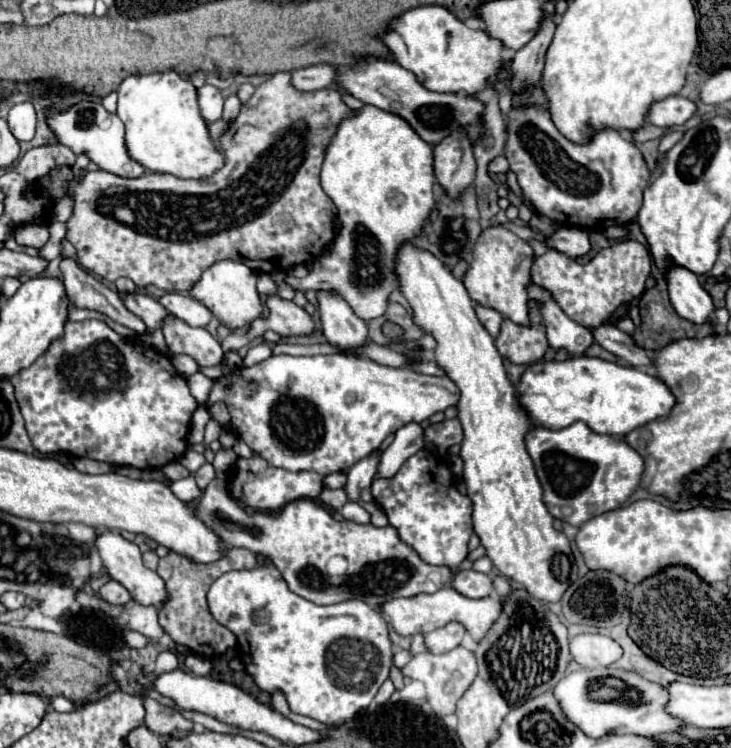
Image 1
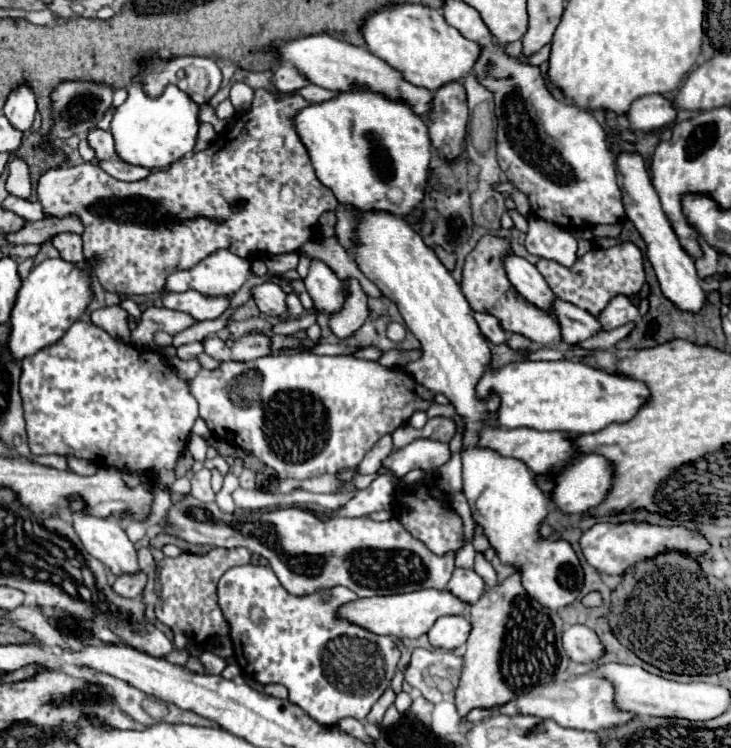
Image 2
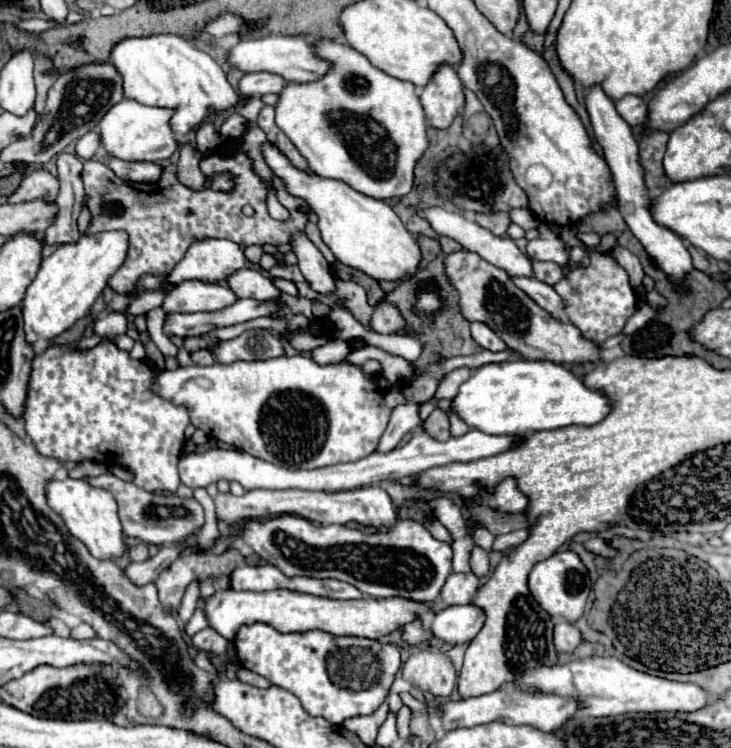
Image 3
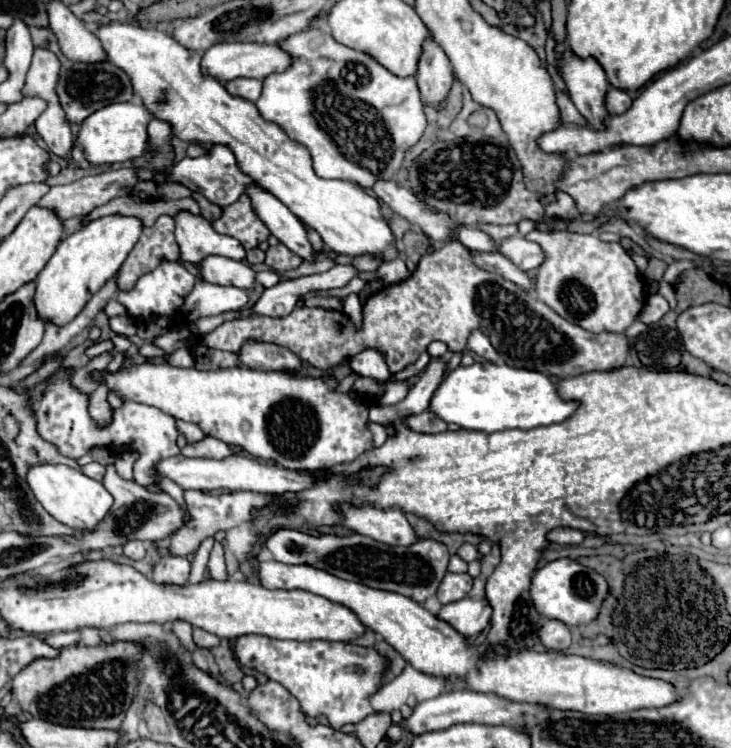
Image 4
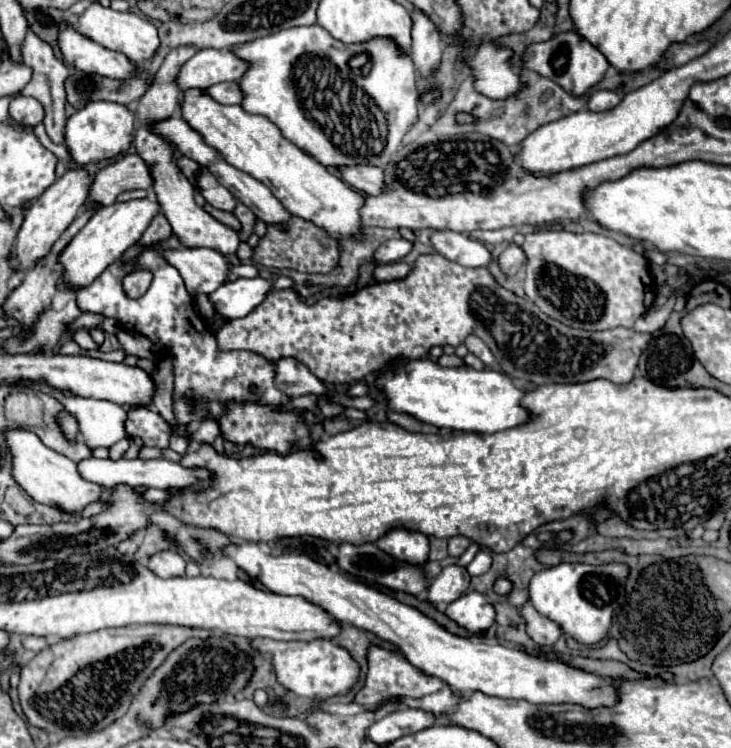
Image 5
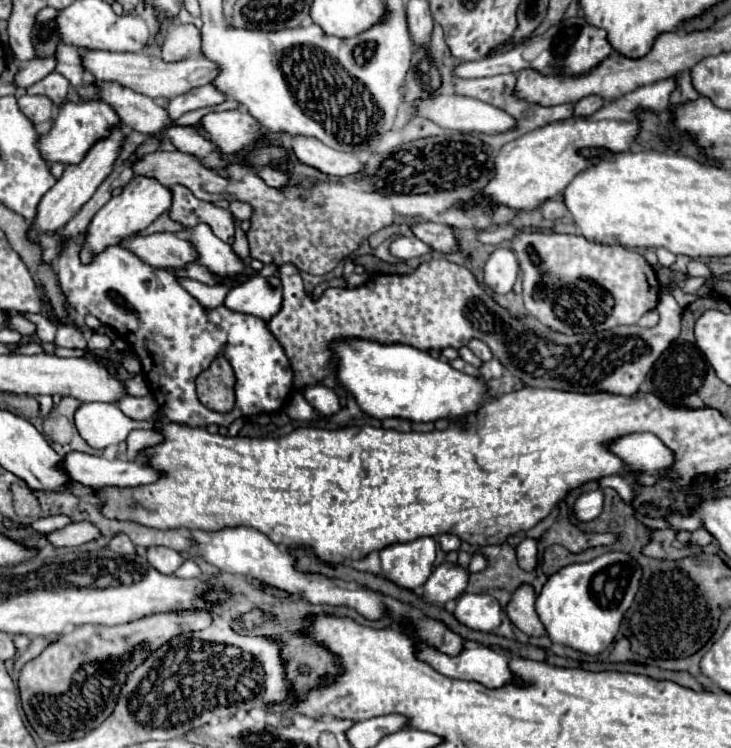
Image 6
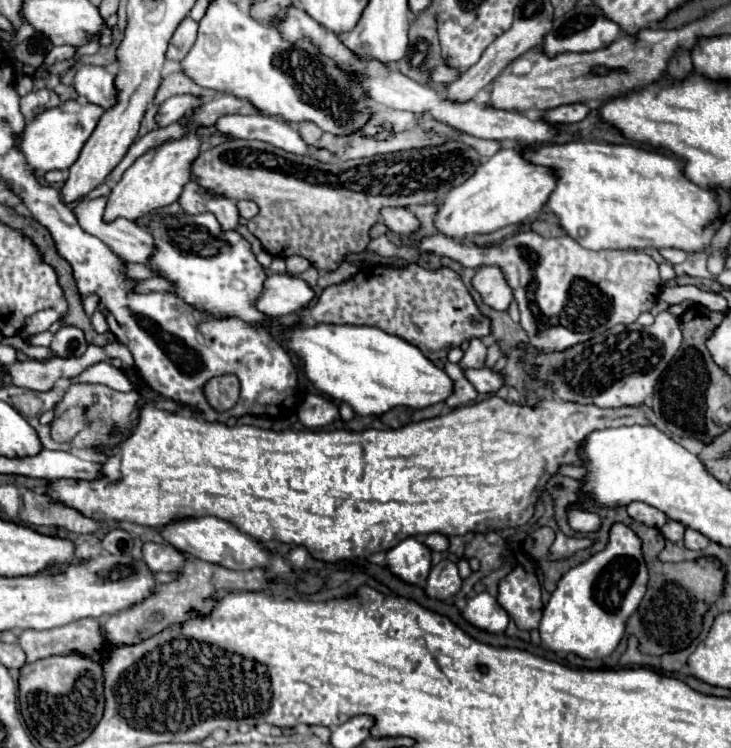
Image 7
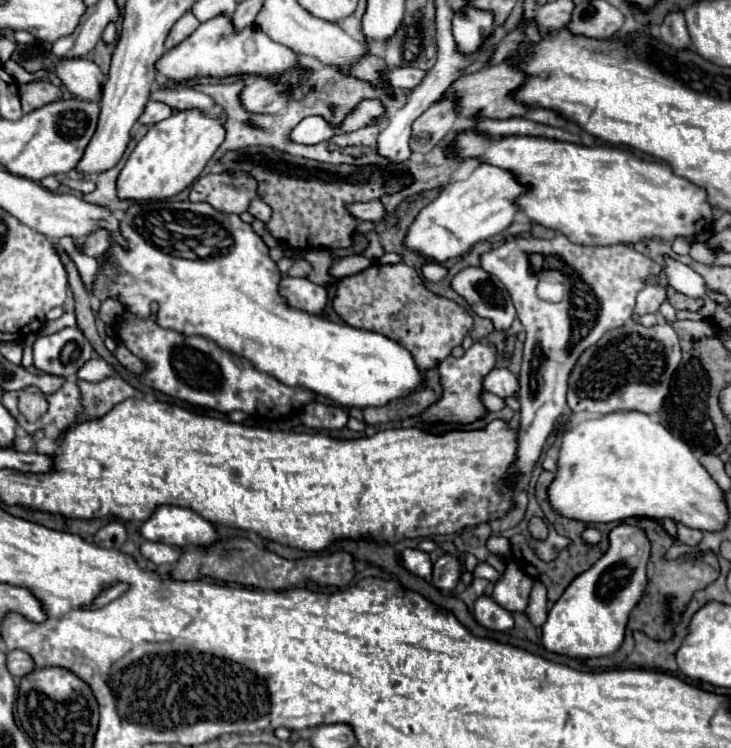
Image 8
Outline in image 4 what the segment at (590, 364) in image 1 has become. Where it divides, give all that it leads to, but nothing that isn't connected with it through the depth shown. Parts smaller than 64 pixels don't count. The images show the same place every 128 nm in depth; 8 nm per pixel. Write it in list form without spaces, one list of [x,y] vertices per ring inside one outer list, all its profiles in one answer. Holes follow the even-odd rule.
[[[474,362],[472,366],[458,366],[452,370],[442,384],[436,388],[432,394],[432,400],[428,404],[428,410],[442,418],[448,424],[458,424],[464,430],[480,430],[480,432],[500,432],[500,430],[510,430],[510,428],[538,428],[538,426],[548,426],[556,422],[564,422],[574,414],[578,408],[578,402],[566,402],[556,394],[556,388],[552,384],[552,378],[540,372],[524,370],[524,368],[512,368],[512,366],[498,366],[492,362]]]

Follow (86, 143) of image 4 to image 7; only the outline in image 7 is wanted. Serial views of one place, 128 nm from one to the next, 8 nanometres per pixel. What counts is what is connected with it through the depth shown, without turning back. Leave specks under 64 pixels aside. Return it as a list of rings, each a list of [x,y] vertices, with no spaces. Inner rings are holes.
[[[68,100],[56,108],[40,112],[40,116],[34,116],[30,122],[26,122],[22,134],[14,136],[16,148],[26,156],[28,166],[38,174],[46,174],[50,170],[68,170],[76,162],[84,142],[90,138],[102,114],[104,108],[96,104],[80,104],[76,100]]]

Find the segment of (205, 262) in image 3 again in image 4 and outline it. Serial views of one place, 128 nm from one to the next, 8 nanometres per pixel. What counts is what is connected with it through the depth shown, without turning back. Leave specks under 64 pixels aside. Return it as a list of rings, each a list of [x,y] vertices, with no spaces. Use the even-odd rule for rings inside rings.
[[[180,210],[174,216],[174,222],[176,222],[174,234],[180,246],[182,260],[196,264],[210,254],[226,256],[232,260],[244,260],[246,250],[242,248],[242,244],[232,236],[218,234],[212,228],[212,222],[208,222],[206,218],[196,216],[188,210]]]

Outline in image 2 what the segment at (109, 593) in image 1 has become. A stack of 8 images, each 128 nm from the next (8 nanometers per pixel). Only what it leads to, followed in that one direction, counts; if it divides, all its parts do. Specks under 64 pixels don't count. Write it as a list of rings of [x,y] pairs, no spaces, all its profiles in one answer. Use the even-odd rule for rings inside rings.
[[[138,570],[136,574],[124,574],[114,582],[114,590],[120,596],[136,598],[136,596],[142,594],[142,590],[146,586],[146,580],[148,580],[148,574],[144,570]]]

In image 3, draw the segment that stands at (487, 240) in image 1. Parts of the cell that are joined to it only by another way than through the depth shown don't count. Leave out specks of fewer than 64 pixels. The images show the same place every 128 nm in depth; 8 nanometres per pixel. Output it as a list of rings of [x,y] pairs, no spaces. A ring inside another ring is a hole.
[[[468,250],[444,256],[444,272],[454,290],[458,290],[460,314],[468,322],[488,324],[522,360],[552,360],[556,364],[594,364],[600,360],[600,346],[582,336],[582,332],[564,320],[548,316],[530,296],[514,286],[510,276]]]

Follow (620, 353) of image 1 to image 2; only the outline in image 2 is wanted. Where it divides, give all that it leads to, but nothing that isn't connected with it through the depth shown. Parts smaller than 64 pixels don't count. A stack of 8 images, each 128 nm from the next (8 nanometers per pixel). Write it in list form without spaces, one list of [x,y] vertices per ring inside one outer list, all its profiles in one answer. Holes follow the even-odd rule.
[[[558,296],[552,302],[552,310],[562,328],[562,340],[566,344],[582,342],[582,340],[598,334],[598,330],[600,330],[600,324],[592,314],[588,314],[582,308],[576,308],[570,302],[560,300]]]

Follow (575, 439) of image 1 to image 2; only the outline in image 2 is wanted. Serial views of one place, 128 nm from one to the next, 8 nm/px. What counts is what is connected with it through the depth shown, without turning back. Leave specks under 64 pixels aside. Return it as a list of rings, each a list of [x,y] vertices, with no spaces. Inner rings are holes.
[[[490,424],[480,428],[478,448],[490,448],[504,458],[522,460],[534,474],[556,474],[556,488],[550,498],[556,504],[556,508],[570,516],[584,514],[598,506],[612,486],[612,464],[598,454],[580,456],[578,450],[574,450],[574,444],[568,438],[568,434],[562,432],[538,432],[532,428],[506,430]]]

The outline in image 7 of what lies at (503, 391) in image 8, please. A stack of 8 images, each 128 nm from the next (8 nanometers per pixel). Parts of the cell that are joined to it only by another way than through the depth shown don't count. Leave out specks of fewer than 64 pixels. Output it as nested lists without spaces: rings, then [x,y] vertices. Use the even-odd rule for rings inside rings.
[[[472,368],[466,370],[464,374],[480,394],[496,394],[504,386],[502,372],[494,372],[492,368],[480,368],[480,370]]]

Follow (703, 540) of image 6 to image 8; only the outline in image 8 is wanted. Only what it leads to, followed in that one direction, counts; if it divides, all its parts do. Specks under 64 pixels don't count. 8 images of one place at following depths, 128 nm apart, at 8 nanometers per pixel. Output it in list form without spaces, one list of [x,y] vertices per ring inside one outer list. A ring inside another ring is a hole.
[[[676,522],[676,540],[688,544],[688,546],[696,546],[700,540],[702,540],[702,532],[700,530],[694,530],[694,528],[688,528],[680,522]]]

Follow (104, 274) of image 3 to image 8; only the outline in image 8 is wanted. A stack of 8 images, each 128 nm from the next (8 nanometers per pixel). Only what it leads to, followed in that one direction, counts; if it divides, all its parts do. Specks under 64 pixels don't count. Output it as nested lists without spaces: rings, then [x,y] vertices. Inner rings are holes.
[[[198,108],[174,112],[170,118],[150,126],[146,136],[136,144],[136,148],[128,156],[124,168],[118,176],[118,196],[122,200],[136,200],[136,202],[138,200],[164,200],[164,198],[176,196],[178,192],[182,192],[186,186],[190,186],[200,176],[200,172],[208,164],[208,160],[214,156],[214,152],[224,142],[224,136],[226,136],[226,128],[224,128],[222,118],[208,118]]]

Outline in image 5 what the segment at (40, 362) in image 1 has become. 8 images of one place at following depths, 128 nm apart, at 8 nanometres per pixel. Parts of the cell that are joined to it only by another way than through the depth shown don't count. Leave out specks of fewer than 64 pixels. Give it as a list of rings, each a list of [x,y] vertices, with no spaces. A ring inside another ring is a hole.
[[[134,408],[128,412],[128,422],[126,422],[126,432],[128,436],[140,436],[146,446],[156,446],[156,448],[168,448],[168,438],[170,438],[170,428],[166,420],[146,408]],[[64,410],[64,412],[60,412],[58,422],[60,422],[60,426],[62,426],[64,434],[66,434],[70,440],[74,440],[74,438],[78,436],[78,424],[76,424],[76,420],[74,420],[66,410]]]

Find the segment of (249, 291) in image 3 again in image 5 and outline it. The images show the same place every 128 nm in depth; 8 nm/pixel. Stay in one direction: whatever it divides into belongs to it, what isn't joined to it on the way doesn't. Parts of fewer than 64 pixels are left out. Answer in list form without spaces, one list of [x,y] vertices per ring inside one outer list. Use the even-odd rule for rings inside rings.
[[[162,248],[160,256],[180,272],[192,296],[200,292],[212,294],[230,272],[228,260],[212,248]]]

